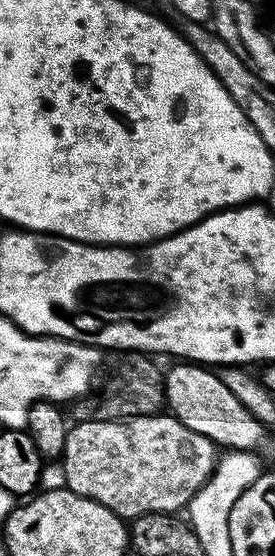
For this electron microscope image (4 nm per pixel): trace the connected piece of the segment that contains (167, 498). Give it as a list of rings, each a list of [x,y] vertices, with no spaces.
[[[170,412],[124,418],[114,422],[80,422],[67,432],[61,465],[66,489],[82,498],[92,498],[124,520],[147,513],[175,514],[193,500],[194,494],[212,481],[217,469],[217,447],[201,432],[193,432]]]

